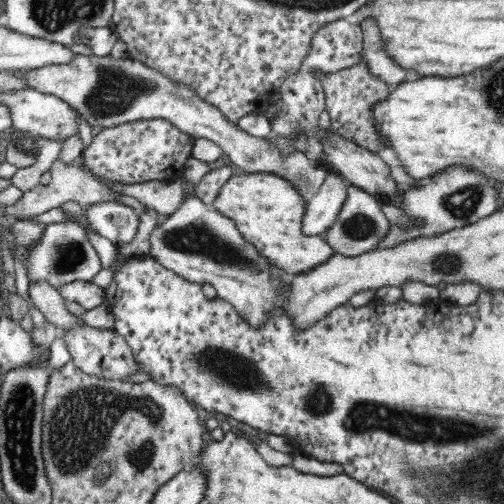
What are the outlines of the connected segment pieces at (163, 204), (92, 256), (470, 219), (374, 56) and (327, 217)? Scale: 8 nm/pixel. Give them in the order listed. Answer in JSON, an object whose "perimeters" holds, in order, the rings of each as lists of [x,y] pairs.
{"perimeters":[[[[92,174],[98,182],[106,184],[108,188],[114,188],[122,195],[134,197],[146,208],[154,210],[154,213],[161,217],[161,220],[169,217],[178,210],[185,200],[183,182],[175,181],[152,181],[142,184],[120,184],[112,182],[107,178],[100,178]]],[[[68,217],[68,222],[54,222],[46,225],[43,236],[38,242],[24,248],[22,256],[28,273],[29,286],[48,281],[48,284],[60,292],[64,285],[90,284],[90,280],[103,269],[98,251],[86,232],[88,224],[84,219],[81,219],[81,222],[85,226],[74,221],[72,217]]],[[[452,168],[430,180],[419,181],[417,187],[409,187],[402,194],[401,209],[412,218],[426,220],[426,226],[422,230],[412,228],[410,232],[401,232],[396,226],[391,226],[392,230],[388,232],[386,240],[382,241],[377,248],[386,248],[409,239],[434,237],[458,228],[465,228],[484,220],[497,211],[498,193],[495,188],[497,183],[487,180],[482,174],[467,170],[467,168]]],[[[366,17],[361,21],[362,29],[362,56],[366,66],[370,68],[370,74],[376,78],[382,78],[388,86],[394,86],[403,82],[405,71],[386,52],[379,25],[373,18]]],[[[334,170],[308,202],[304,218],[306,235],[325,236],[338,222],[337,218],[348,200],[349,184]]]]}

